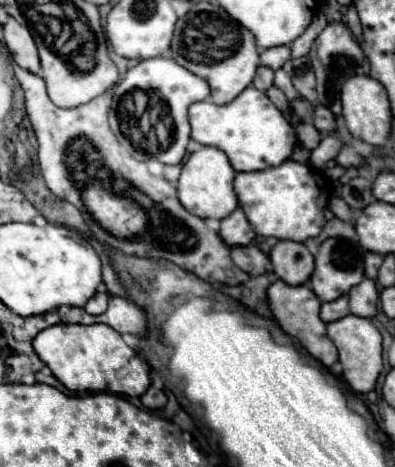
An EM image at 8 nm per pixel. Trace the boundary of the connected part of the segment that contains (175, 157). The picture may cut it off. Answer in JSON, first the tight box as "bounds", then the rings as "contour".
{"bounds":[111,58,209,164],"contour":[[[147,58],[147,60],[141,60],[137,66],[129,68],[127,74],[123,76],[123,80],[115,86],[115,96],[113,96],[113,106],[111,110],[117,112],[119,108],[119,102],[125,94],[133,92],[133,90],[153,90],[159,94],[161,100],[165,100],[167,108],[169,108],[169,114],[171,114],[171,120],[173,120],[173,132],[171,132],[171,144],[167,150],[159,150],[155,154],[155,158],[163,164],[181,164],[183,156],[185,156],[185,148],[187,148],[187,142],[189,142],[189,134],[191,134],[191,128],[189,128],[189,118],[187,118],[187,108],[193,104],[193,102],[199,102],[199,100],[205,100],[209,98],[209,86],[207,82],[203,82],[203,78],[191,74],[187,68],[179,66],[175,60],[171,58]]]}

